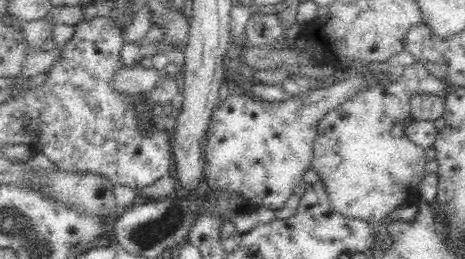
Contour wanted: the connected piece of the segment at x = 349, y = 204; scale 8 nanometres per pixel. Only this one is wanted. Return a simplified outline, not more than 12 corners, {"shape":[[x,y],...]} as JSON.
{"shape":[[426,69],[354,95],[317,125],[311,168],[348,218],[418,202],[404,137]]}

